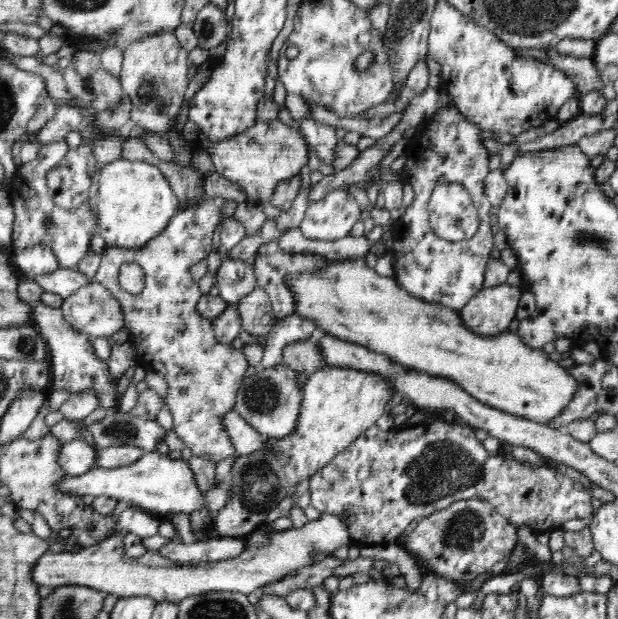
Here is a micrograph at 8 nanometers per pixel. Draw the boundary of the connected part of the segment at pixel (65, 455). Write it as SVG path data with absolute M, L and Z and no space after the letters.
M71 439L59 450L59 465L66 476L79 477L92 470L96 455L96 449L85 440Z

